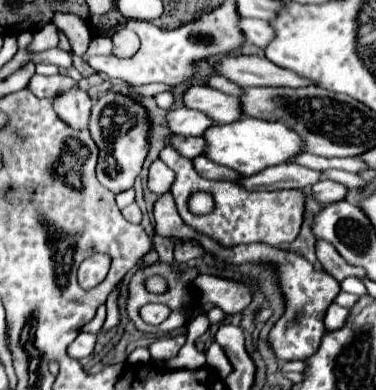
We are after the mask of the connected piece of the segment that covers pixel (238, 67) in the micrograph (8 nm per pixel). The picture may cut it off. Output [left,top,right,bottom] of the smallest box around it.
[219,55,313,88]

